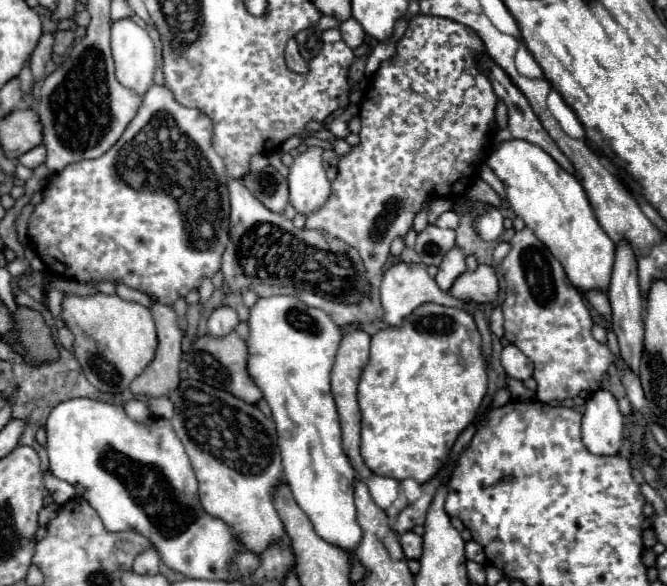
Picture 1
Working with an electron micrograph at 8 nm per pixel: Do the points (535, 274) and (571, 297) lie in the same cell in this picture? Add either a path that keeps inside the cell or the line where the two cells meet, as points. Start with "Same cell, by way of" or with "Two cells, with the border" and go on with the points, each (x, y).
Same cell, by way of (558, 301)

